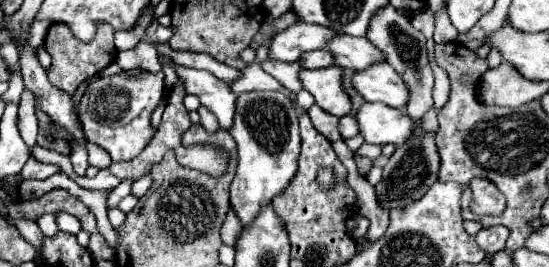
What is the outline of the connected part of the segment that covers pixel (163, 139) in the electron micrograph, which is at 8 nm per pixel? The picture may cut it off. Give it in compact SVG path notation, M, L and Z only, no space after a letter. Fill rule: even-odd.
M178 80L166 98L166 110L164 110L162 122L160 122L154 138L134 160L124 162L124 164L122 162L112 164L110 170L114 176L118 176L122 180L142 178L142 176L150 174L152 166L158 164L168 150L174 150L180 146L180 136L190 126L190 116L184 106L184 96L186 96L184 82Z

